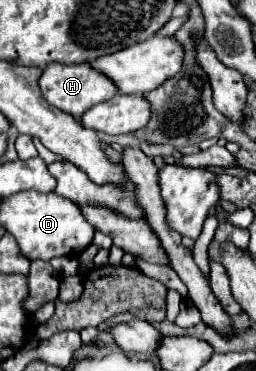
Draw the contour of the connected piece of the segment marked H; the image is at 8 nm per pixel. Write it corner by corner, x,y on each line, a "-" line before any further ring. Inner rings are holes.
52,63
40,75
40,93
56,109
72,115
74,119
80,119
80,115
86,109
90,109
92,105
98,105
106,99
112,99
116,95
116,87
108,77
100,75
100,71
94,71
88,63
82,63
82,65

